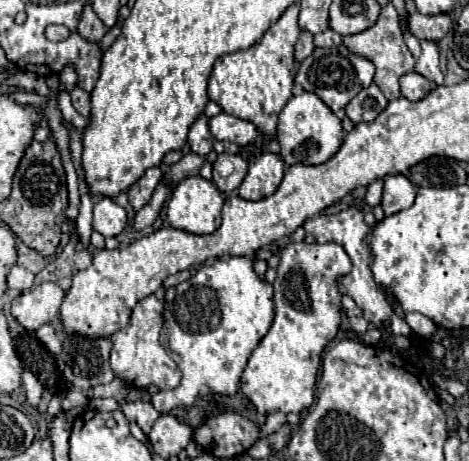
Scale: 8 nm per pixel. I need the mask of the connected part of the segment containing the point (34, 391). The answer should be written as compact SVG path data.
M24 369L24 373L22 373L22 383L24 383L24 387L26 387L26 393L28 393L28 401L30 401L30 405L38 407L42 397L42 385L38 383L38 379L34 377L32 371Z

